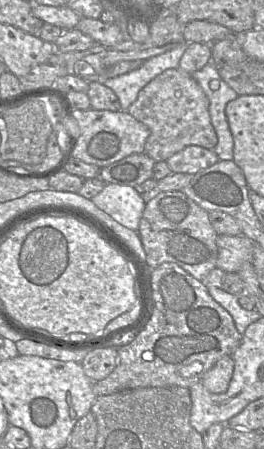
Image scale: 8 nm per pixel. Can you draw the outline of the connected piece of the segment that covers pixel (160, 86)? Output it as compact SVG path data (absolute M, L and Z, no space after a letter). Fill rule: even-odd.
M179 67L165 70L150 81L127 111L149 128L144 153L155 162L166 161L187 146L214 150L217 144L209 114L209 99L193 75Z

